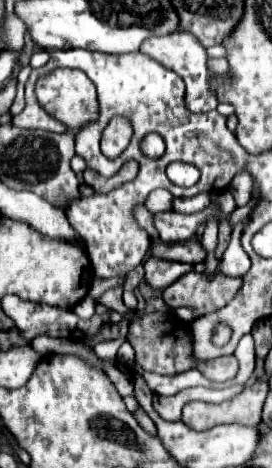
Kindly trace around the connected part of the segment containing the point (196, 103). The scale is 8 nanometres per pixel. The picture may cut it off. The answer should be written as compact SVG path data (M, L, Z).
M172 32L170 36L154 36L146 40L140 48L140 52L148 54L156 62L162 62L166 68L174 70L186 84L186 108L190 112L210 112L216 110L218 98L214 96L214 90L210 88L210 70L208 70L208 54L202 44L198 44L196 36L190 32Z

